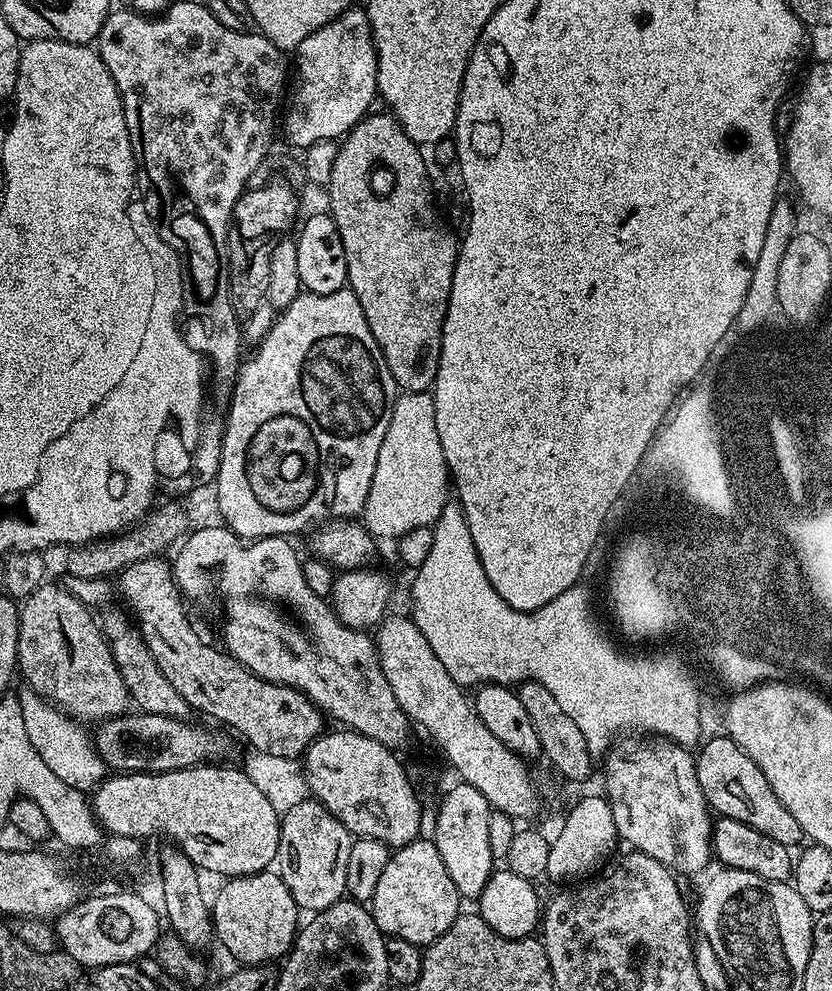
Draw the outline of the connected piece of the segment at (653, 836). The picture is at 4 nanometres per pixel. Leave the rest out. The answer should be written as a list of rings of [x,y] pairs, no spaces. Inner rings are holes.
[[[621,739],[606,756],[606,799],[614,814],[616,835],[621,841],[629,840],[632,843],[629,845],[635,851],[662,862],[673,873],[685,872],[692,876],[707,866],[708,859],[711,861],[714,853],[713,821],[708,820],[709,813],[703,807],[695,808],[688,797],[697,795],[695,783],[684,784],[684,759],[687,758],[689,749],[671,742],[635,744],[632,740],[635,739]]]

